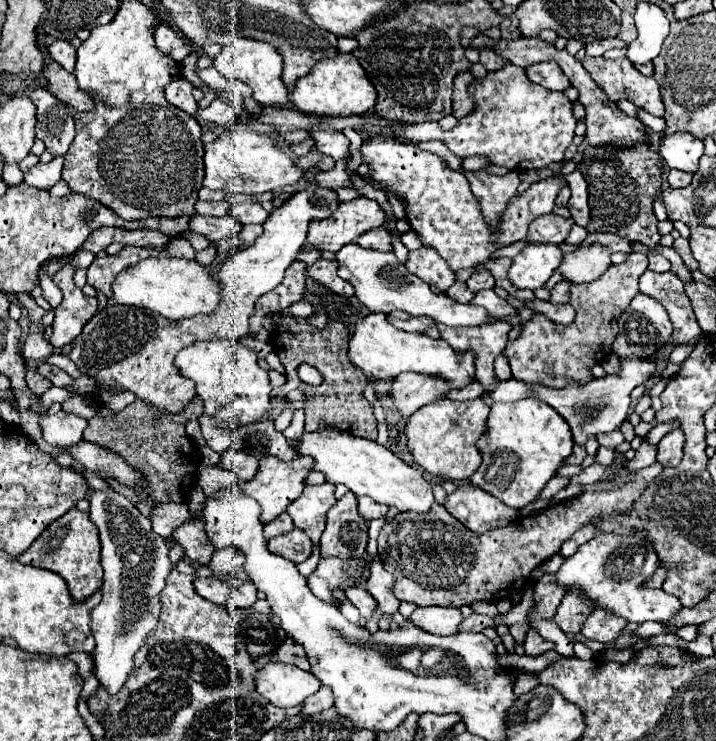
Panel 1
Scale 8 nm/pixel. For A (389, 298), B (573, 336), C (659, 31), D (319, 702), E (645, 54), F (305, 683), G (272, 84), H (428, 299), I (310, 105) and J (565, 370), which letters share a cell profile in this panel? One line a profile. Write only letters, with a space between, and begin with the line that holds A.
A H
B J
C E
D
F
G
I

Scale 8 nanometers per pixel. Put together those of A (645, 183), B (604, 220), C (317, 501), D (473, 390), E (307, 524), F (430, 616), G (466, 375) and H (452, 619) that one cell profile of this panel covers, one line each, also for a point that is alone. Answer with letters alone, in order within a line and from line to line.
A B
C E
D
F H
G

